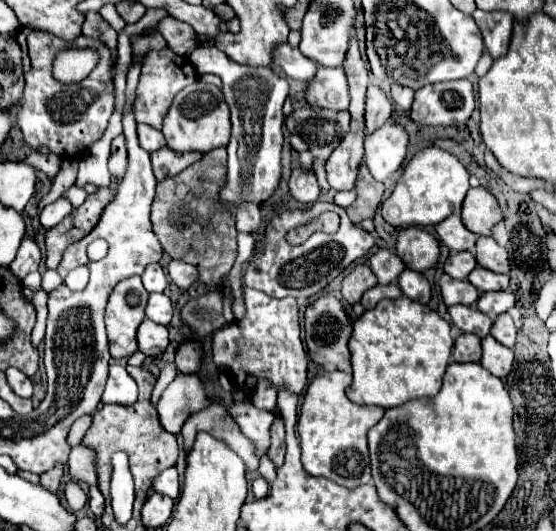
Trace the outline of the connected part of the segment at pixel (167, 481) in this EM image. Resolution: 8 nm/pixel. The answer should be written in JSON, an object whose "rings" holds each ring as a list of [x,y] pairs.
{"rings":[[[169,468],[169,470],[163,470],[161,474],[157,474],[153,478],[153,486],[151,486],[155,492],[159,494],[165,494],[169,498],[177,498],[179,496],[179,474],[177,474],[177,468]]]}

